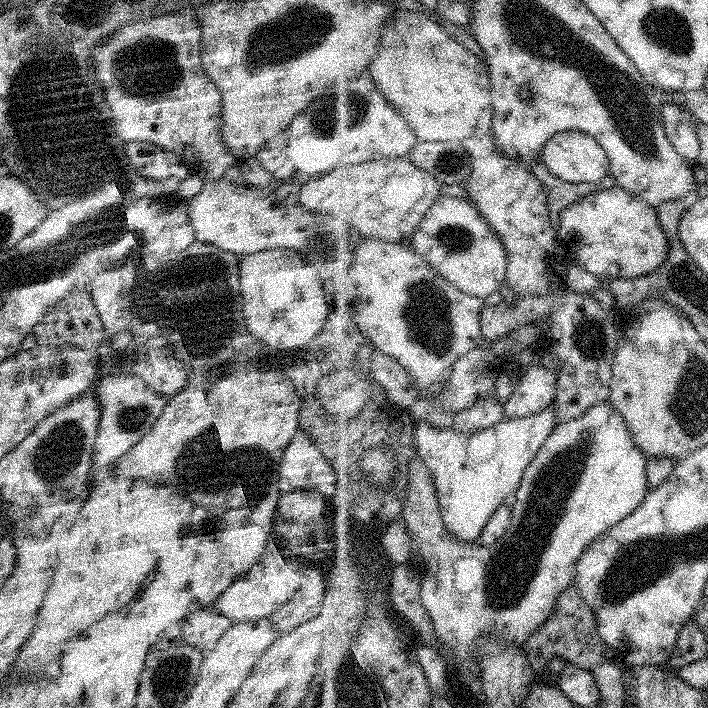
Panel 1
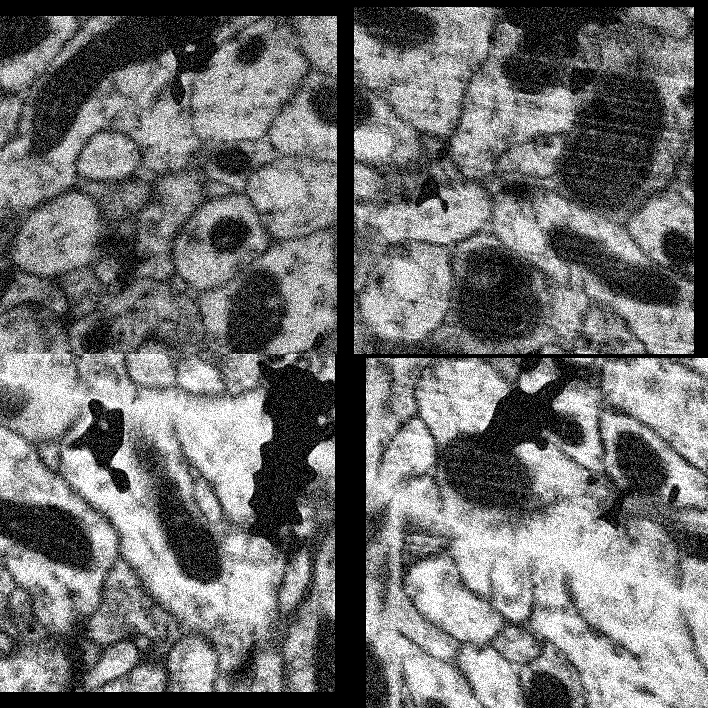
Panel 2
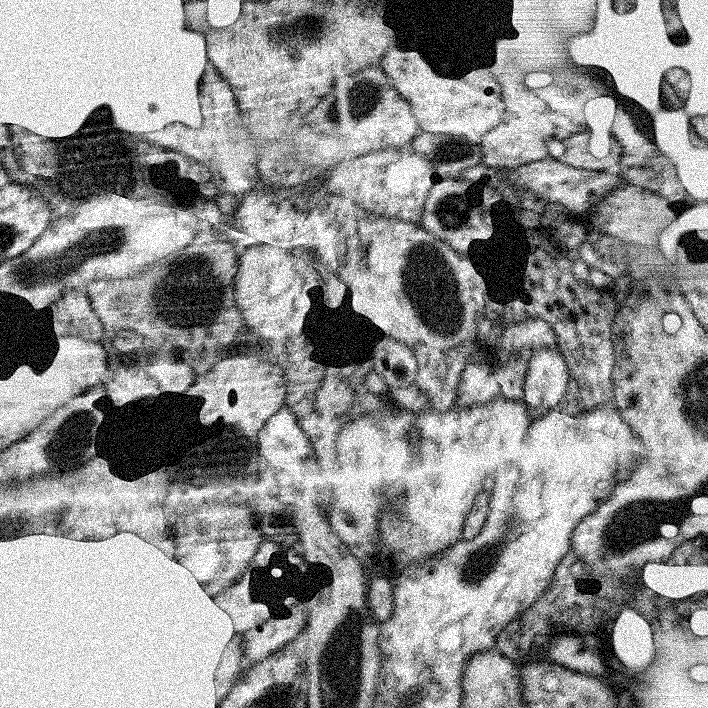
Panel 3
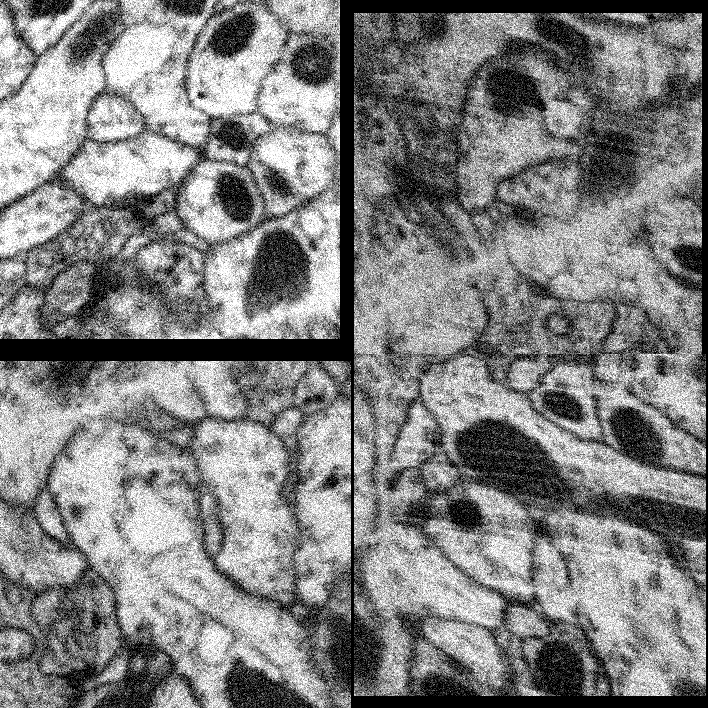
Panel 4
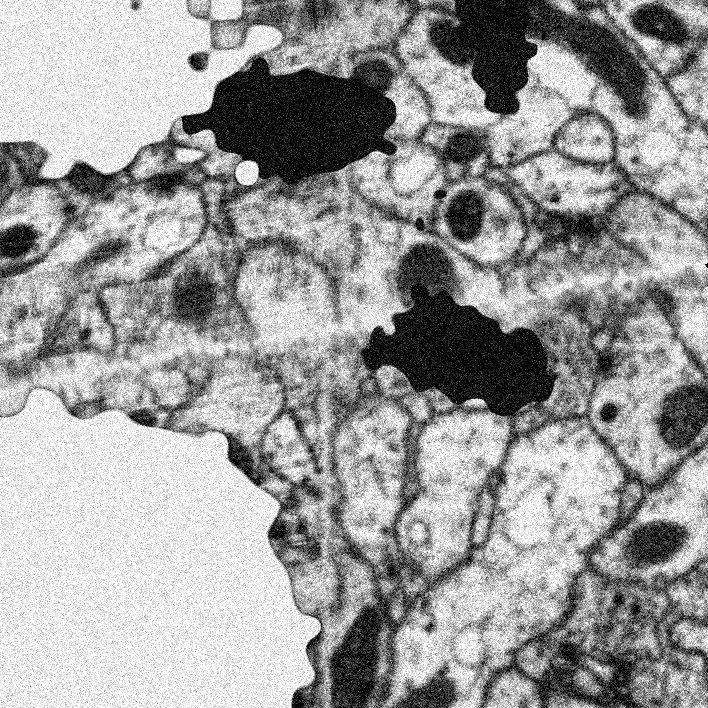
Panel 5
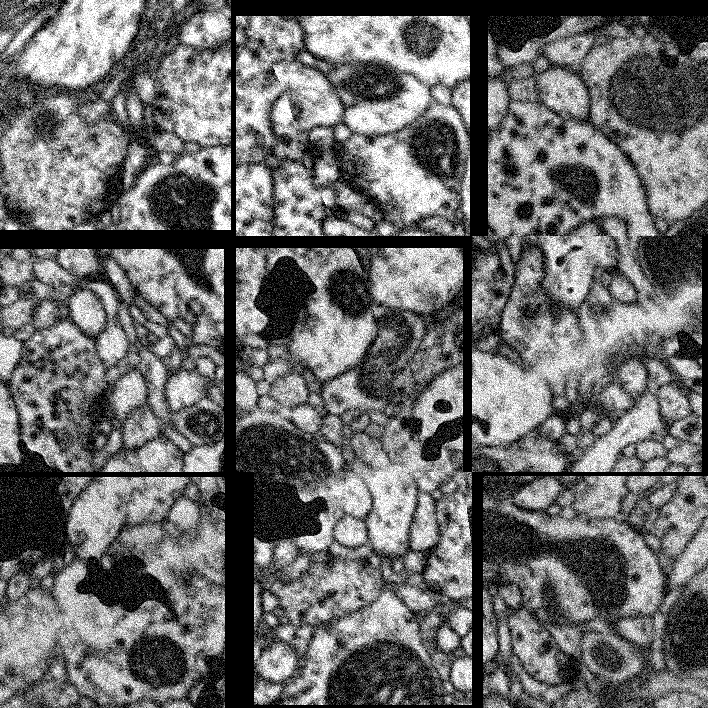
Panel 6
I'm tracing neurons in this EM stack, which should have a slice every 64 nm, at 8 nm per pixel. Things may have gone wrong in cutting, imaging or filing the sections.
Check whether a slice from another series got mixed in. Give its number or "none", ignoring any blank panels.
6

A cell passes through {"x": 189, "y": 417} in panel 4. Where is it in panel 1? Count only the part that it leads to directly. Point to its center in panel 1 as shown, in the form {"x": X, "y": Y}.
{"x": 537, "y": 388}

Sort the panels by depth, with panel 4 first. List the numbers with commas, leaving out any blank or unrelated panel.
4, 5, 3, 2, 1

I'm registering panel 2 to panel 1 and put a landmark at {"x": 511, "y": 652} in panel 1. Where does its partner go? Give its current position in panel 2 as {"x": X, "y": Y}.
{"x": 194, "y": 624}

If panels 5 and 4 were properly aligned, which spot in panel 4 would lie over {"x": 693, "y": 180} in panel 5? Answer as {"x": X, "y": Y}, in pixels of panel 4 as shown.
{"x": 13, "y": 161}

